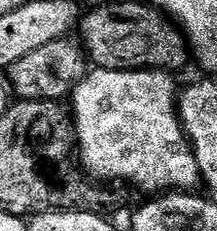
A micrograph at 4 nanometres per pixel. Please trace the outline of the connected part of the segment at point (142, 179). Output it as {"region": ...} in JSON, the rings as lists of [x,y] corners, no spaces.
{"region":[[[89,70],[70,96],[70,114],[74,120],[78,162],[93,180],[109,184],[129,183],[148,193],[188,193],[201,186],[200,169],[192,142],[184,131],[178,110],[178,86],[167,71]]]}

